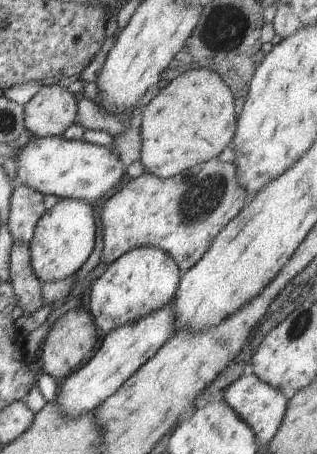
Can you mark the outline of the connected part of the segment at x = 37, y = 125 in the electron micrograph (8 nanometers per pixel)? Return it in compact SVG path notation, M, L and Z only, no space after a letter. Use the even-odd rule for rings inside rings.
M58 86L43 87L25 108L25 126L30 132L38 137L61 136L70 126L79 120L79 97L70 94L67 88Z

